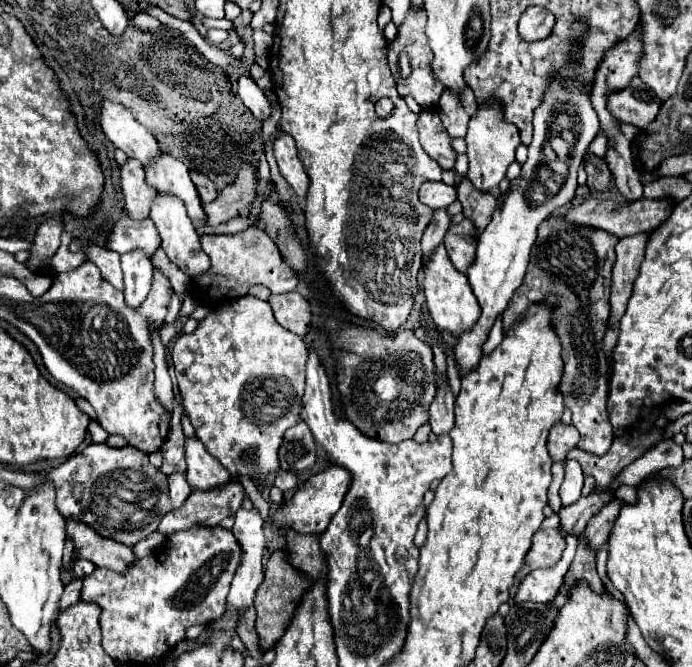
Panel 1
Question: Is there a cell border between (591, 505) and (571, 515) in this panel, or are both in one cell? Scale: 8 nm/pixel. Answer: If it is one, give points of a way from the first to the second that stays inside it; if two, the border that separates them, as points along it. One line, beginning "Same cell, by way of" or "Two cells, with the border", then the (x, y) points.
Same cell, by way of (581, 507)

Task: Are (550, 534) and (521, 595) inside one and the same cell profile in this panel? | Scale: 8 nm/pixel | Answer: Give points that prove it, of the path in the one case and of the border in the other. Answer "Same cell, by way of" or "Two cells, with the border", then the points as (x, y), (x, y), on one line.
Two cells, with the border (518, 580), (521, 580), (532, 570), (555, 566), (566, 549), (564, 534)

